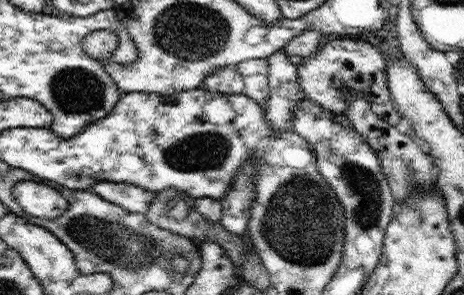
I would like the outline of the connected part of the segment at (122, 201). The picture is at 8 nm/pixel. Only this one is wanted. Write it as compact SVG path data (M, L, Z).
M96 181L92 186L92 191L105 200L133 213L147 212L152 200L157 195L155 192L143 190L133 184L109 181Z

